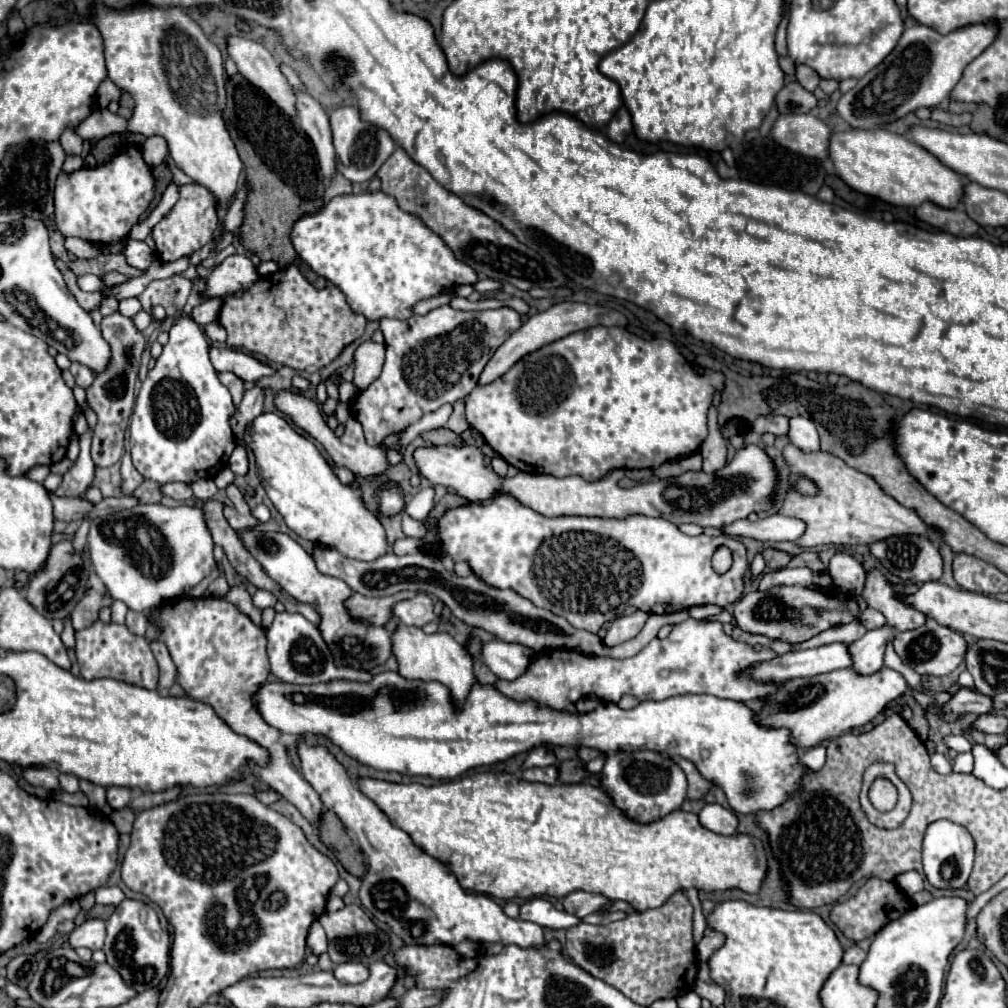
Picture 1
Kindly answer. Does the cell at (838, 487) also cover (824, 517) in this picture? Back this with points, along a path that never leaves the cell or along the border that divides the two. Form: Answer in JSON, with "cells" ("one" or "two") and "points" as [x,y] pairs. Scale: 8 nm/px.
{"cells":"one","points":[[839,503]]}

